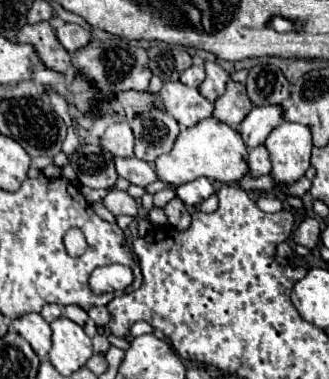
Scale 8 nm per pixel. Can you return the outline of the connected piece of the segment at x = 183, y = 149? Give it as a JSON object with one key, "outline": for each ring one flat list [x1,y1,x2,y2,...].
{"outline":[[210,117,194,127,184,129,178,135,172,151,158,157,154,167,158,169,158,179,172,185,182,185,198,177,208,177,218,183,238,183,244,175,248,175,248,147,236,129]]}

